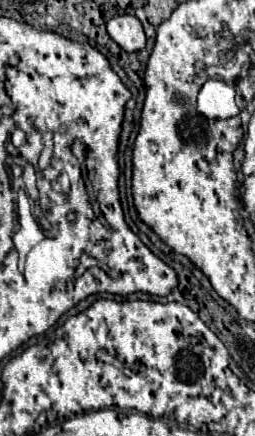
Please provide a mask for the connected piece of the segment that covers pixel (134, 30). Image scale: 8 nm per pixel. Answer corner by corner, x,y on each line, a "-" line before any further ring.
115,16
107,22
109,36
125,52
139,52
145,48
145,32
137,16

